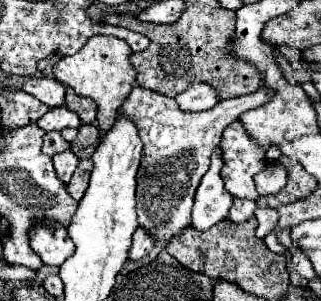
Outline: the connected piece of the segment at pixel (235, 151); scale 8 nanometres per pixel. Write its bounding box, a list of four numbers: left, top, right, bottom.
[221,121,267,201]

